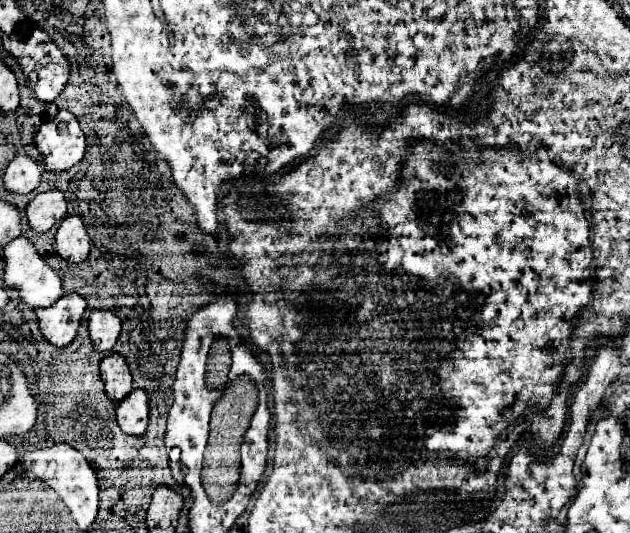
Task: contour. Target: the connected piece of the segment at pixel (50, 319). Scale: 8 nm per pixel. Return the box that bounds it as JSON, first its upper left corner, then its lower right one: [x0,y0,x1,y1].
[37,294,87,348]

